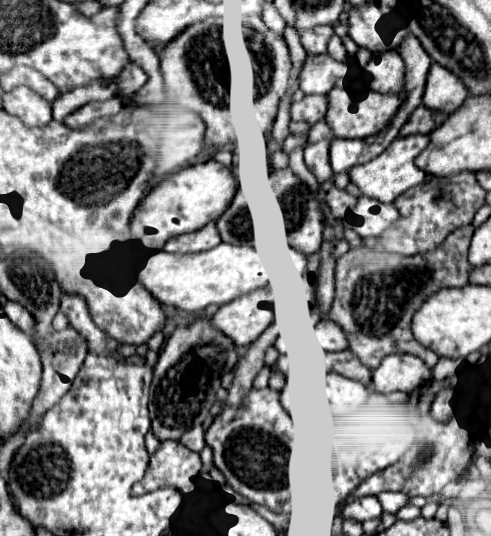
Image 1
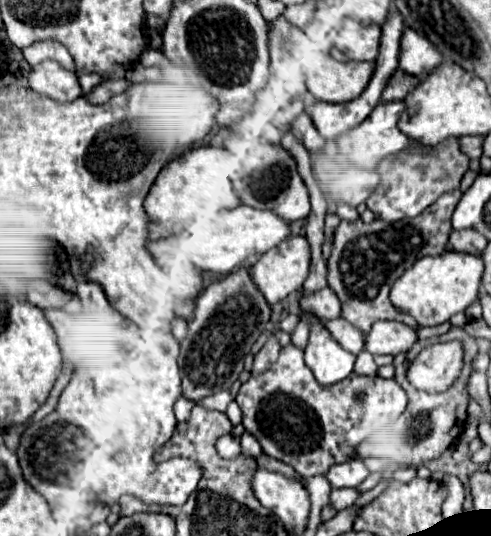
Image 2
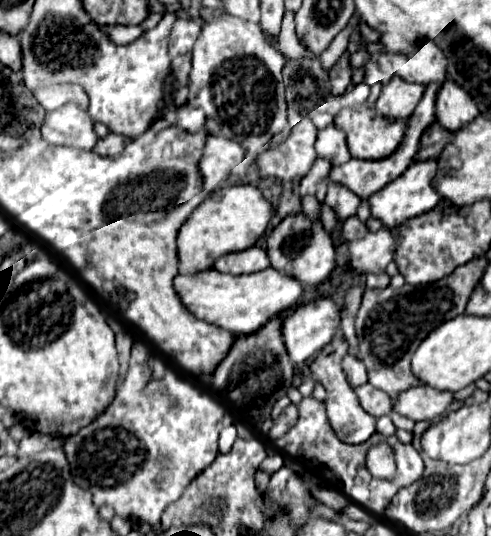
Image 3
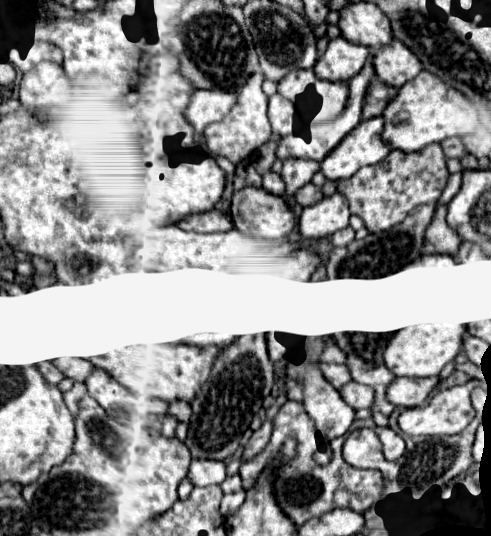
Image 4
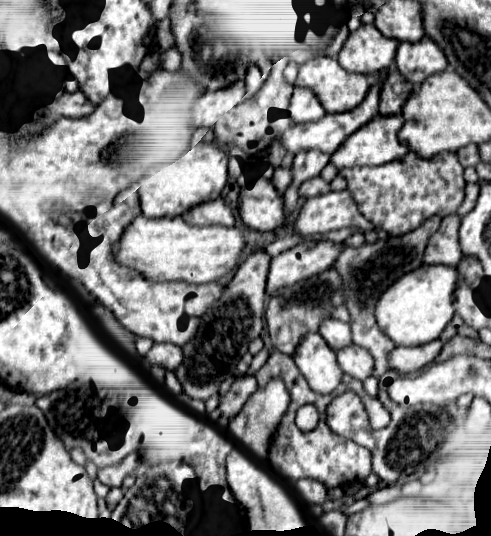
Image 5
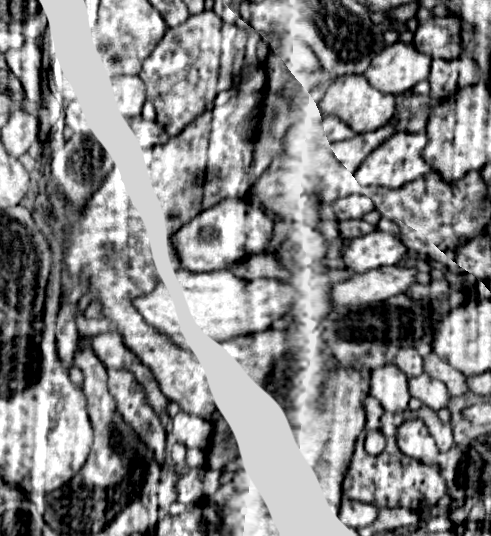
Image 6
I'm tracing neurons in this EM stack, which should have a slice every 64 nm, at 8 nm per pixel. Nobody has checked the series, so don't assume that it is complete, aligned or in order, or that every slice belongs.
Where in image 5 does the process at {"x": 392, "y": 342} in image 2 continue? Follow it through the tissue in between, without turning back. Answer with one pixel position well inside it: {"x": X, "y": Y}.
{"x": 404, "y": 360}

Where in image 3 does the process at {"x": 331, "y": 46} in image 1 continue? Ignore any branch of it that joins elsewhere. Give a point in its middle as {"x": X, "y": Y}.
{"x": 340, "y": 76}

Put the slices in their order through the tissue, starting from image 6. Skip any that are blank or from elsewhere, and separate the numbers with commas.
6, 5, 4, 3, 2, 1

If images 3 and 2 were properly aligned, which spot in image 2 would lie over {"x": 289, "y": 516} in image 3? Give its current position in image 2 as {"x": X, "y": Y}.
{"x": 255, "y": 479}

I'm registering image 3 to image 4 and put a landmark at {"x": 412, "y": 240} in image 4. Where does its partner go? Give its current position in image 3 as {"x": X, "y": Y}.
{"x": 449, "y": 298}

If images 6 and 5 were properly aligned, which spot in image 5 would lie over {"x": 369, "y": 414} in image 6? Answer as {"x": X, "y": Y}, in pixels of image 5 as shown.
{"x": 300, "y": 390}

